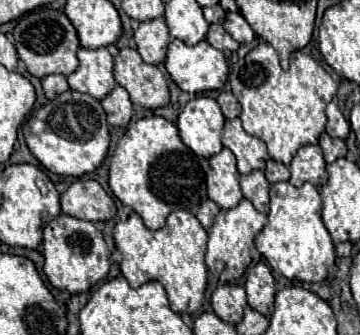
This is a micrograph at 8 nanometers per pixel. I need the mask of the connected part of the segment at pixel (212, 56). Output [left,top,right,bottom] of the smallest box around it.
[166,40,228,92]

